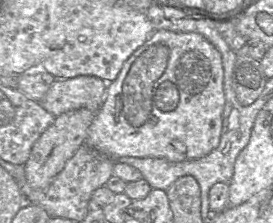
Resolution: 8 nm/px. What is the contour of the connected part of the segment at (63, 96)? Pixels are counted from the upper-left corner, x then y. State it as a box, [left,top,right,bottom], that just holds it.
[38,76,107,117]

